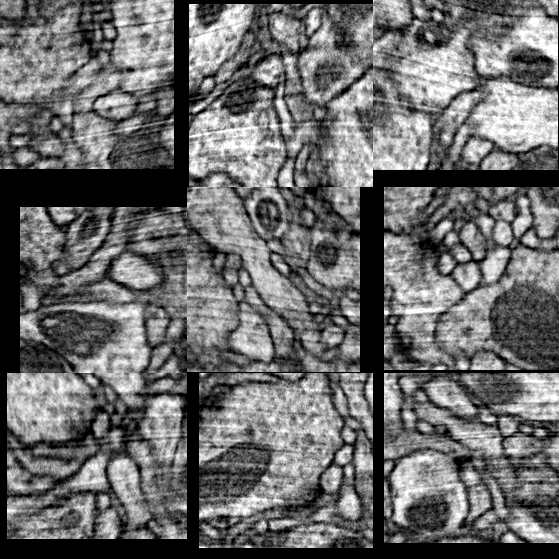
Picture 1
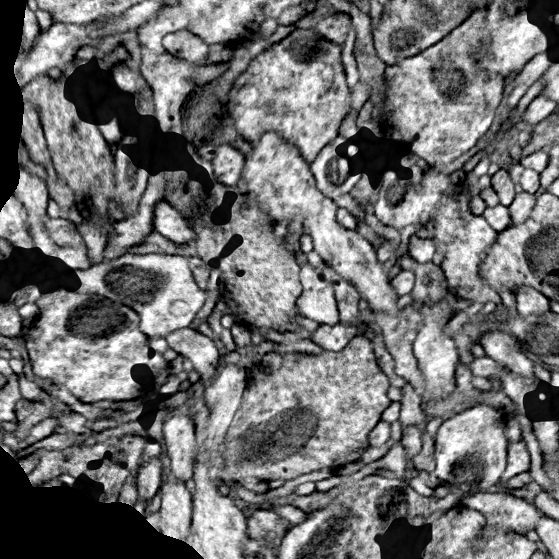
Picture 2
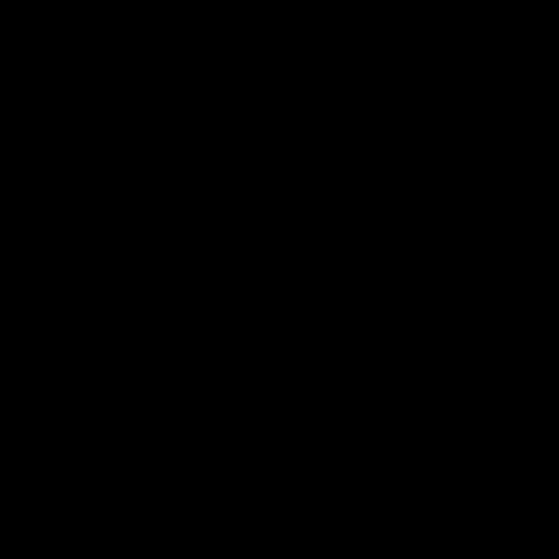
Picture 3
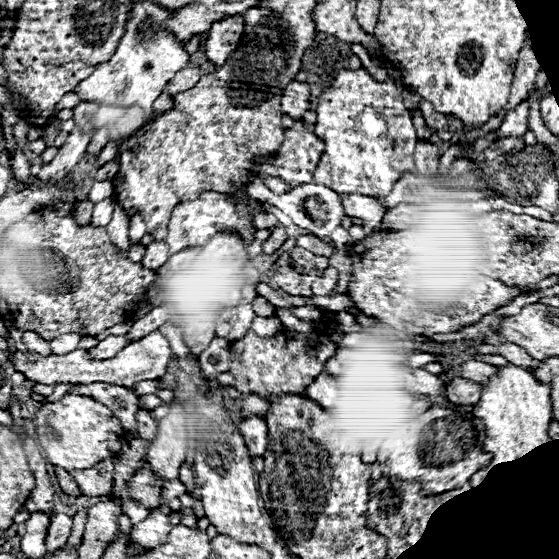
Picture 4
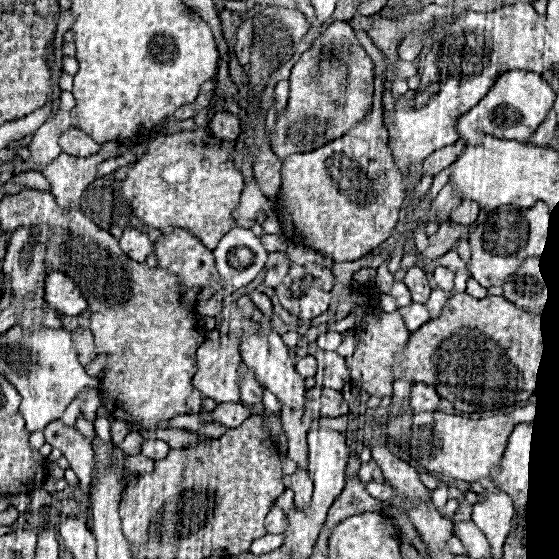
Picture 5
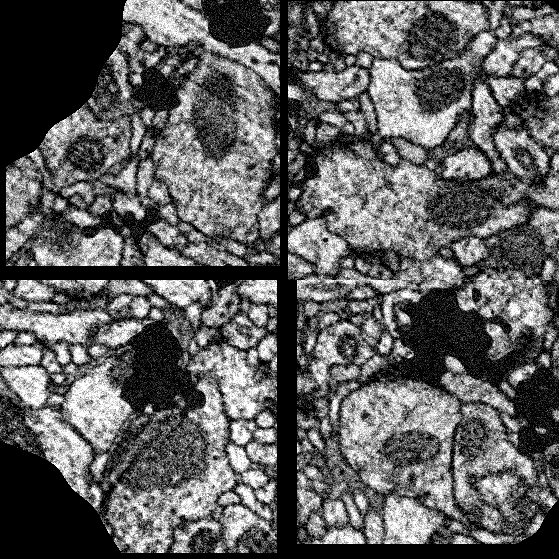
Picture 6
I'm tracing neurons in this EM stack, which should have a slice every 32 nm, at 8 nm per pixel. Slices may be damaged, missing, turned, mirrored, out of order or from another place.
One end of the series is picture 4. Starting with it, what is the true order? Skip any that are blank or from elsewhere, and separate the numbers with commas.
4, 5, 6, 2, 1

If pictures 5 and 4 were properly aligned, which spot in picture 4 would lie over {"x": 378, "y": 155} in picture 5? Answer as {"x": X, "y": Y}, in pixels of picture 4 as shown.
{"x": 481, "y": 303}

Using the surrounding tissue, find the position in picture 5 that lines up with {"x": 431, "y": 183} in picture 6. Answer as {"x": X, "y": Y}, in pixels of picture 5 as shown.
{"x": 100, "y": 313}

